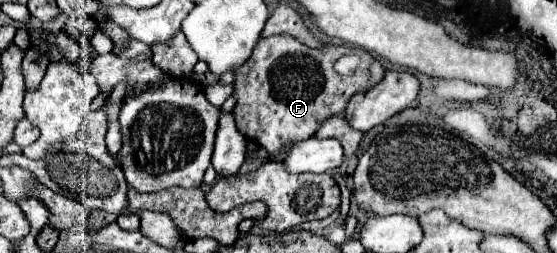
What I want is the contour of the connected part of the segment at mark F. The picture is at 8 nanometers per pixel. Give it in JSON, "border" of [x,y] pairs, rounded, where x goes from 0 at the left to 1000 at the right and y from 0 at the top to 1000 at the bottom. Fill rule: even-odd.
{"border":[[[492,138],[467,154],[452,225],[424,273],[424,423],[417,447],[431,526],[474,581],[488,636],[503,636],[513,573],[557,549],[585,462],[618,447],[639,368],[668,352],[686,304],[686,257],[654,194],[607,178],[557,194],[528,146]]]}

